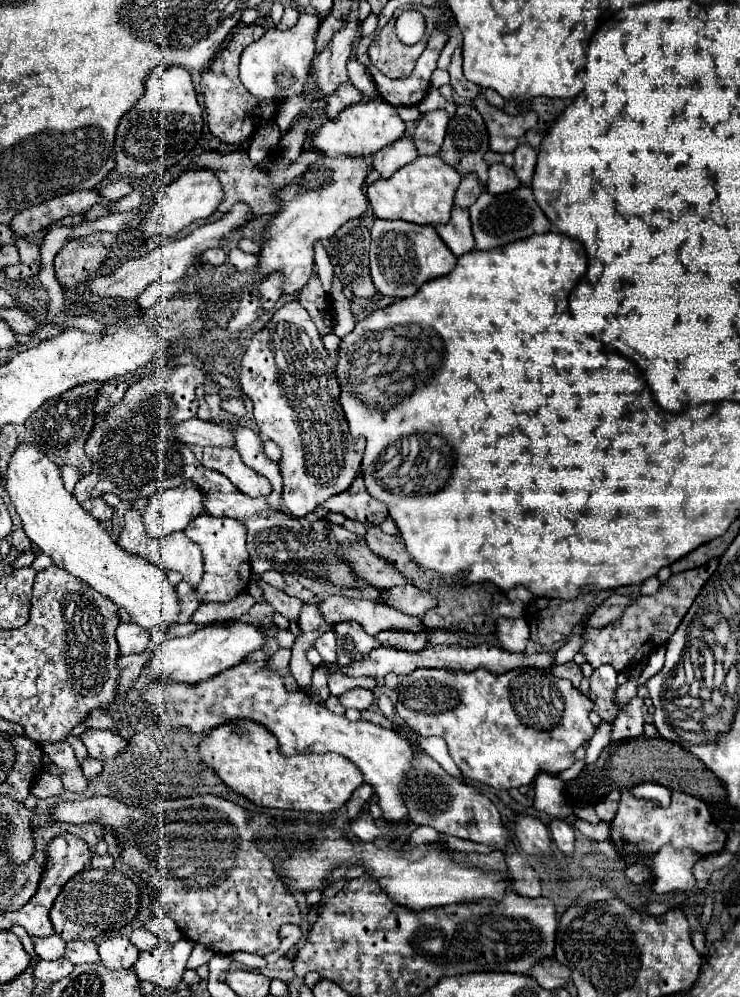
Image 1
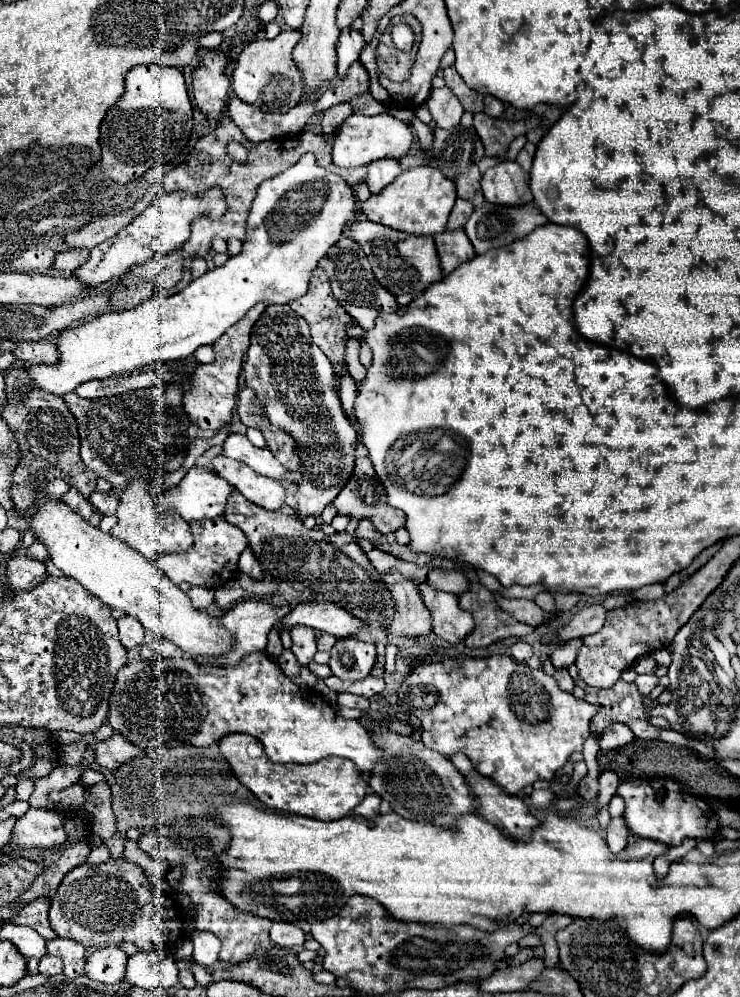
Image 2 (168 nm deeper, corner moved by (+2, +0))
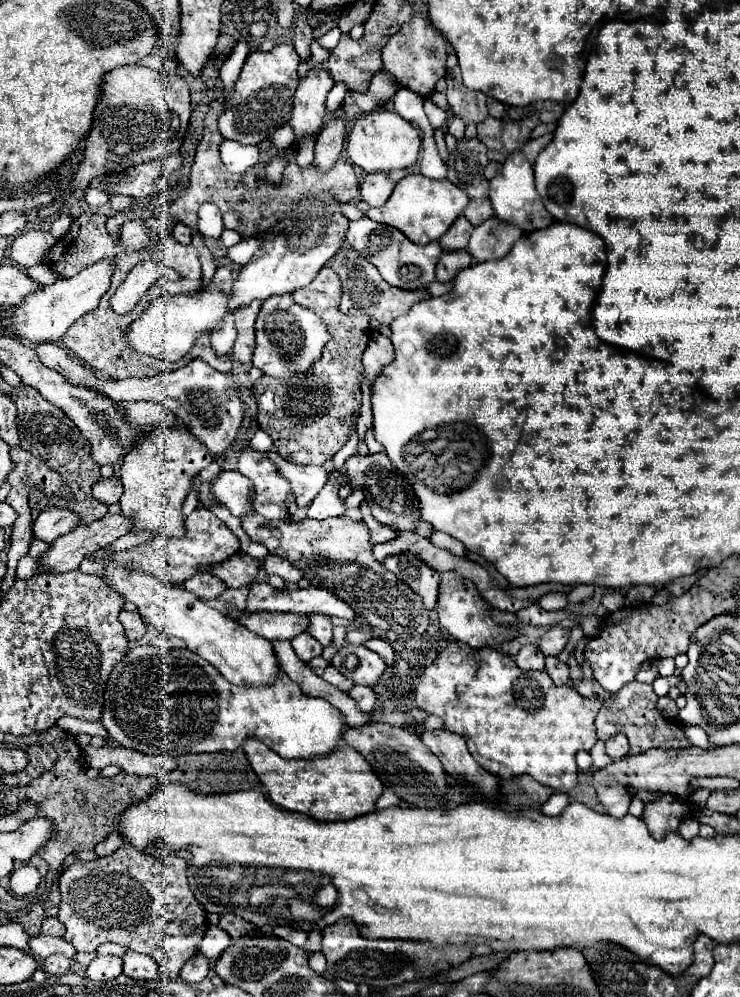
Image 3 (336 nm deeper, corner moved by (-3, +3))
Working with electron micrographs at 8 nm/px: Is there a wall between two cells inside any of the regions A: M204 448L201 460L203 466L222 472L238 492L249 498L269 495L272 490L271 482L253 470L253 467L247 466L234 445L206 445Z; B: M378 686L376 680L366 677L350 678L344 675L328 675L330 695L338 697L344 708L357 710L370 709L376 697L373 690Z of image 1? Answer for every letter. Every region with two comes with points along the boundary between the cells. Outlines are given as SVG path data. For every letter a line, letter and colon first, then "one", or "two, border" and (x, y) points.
A: one
B: two, border (372, 691), (362, 686), (357, 686), (347, 689), (337, 696)

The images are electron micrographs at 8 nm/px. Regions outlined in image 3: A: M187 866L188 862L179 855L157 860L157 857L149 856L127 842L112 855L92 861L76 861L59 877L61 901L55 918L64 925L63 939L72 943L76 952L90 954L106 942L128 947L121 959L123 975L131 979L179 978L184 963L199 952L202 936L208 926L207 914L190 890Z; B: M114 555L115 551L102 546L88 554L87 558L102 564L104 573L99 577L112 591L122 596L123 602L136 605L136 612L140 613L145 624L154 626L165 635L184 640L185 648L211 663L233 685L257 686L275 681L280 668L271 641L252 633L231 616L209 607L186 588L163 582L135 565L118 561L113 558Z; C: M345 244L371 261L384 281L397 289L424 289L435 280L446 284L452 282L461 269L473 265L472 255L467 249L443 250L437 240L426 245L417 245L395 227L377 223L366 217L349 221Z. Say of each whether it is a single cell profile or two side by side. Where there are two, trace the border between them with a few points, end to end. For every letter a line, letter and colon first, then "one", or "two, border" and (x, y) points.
A: two, border (129, 950), (136, 950), (147, 954), (157, 965), (160, 976)
B: one
C: two, border (443, 250), (435, 264), (435, 279)

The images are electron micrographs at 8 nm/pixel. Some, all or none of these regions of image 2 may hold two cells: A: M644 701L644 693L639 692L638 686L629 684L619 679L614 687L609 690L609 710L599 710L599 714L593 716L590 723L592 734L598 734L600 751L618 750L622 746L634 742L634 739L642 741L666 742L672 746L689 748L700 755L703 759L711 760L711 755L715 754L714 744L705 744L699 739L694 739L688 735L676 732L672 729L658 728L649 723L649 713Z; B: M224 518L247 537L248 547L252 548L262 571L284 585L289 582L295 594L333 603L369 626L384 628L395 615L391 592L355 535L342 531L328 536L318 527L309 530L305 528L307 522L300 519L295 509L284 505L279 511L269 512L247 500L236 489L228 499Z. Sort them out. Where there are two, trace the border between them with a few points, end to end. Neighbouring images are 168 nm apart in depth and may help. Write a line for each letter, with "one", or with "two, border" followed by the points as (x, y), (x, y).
A: two, border (598, 735), (612, 723), (620, 722), (630, 729), (634, 738)
B: one

